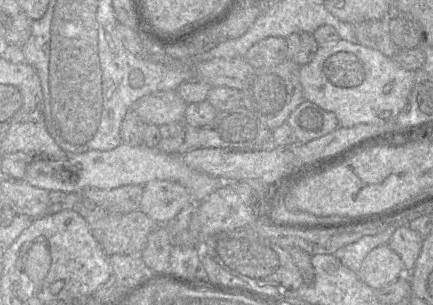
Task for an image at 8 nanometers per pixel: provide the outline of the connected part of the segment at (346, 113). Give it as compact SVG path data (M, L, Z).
M339 39L331 44L319 45L311 62L300 68L300 82L305 100L333 112L339 125L349 128L357 124L380 124L394 122L407 105L414 84L414 72L402 68L391 57L359 43Z

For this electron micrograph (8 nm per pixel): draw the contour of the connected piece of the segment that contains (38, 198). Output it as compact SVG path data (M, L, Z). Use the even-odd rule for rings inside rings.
M1 181L2 195L11 199L32 219L43 216L50 204L50 191L24 181Z

